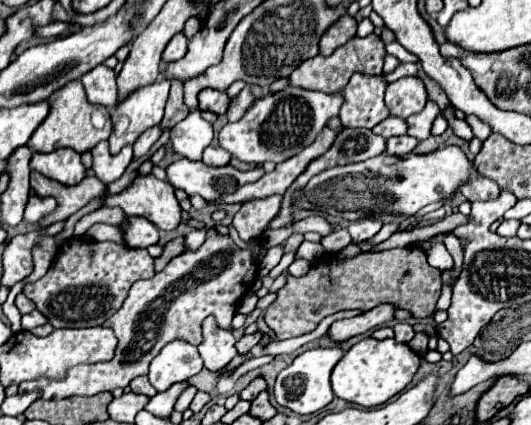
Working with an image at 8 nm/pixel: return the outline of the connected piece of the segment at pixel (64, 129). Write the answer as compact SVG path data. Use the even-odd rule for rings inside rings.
M70 81L70 85L64 85L62 89L58 89L58 93L54 93L50 97L50 105L52 107L50 107L48 117L40 123L40 127L34 131L34 135L28 141L28 145L34 153L52 153L60 147L70 147L82 155L82 153L90 151L94 145L98 145L100 141L110 137L112 121L110 121L108 109L90 105L86 101L86 93L82 93L80 81ZM94 113L102 113L102 117L104 117L104 123L100 127L94 125Z

